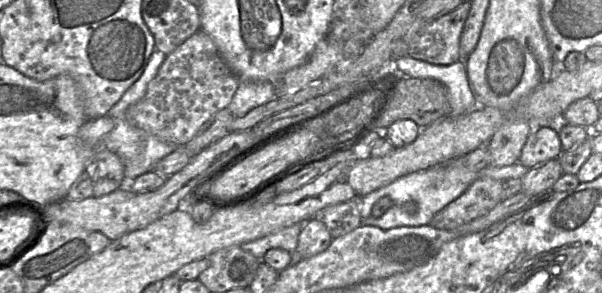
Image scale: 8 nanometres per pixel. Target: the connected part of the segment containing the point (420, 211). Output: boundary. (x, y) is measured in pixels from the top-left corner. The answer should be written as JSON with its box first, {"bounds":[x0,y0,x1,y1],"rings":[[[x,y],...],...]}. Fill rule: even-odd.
{"bounds":[359,157,528,230],"rings":[[[459,157],[425,170],[410,173],[359,199],[359,210],[363,218],[361,226],[372,225],[388,230],[402,226],[427,225],[437,212],[457,199],[475,180],[480,178],[492,178],[499,181],[521,179],[528,170],[527,167],[517,162],[503,167],[489,165],[479,172],[474,172],[468,169],[463,164],[463,158]],[[381,197],[389,197],[393,206],[381,217],[375,218],[372,216],[372,207]]]}

